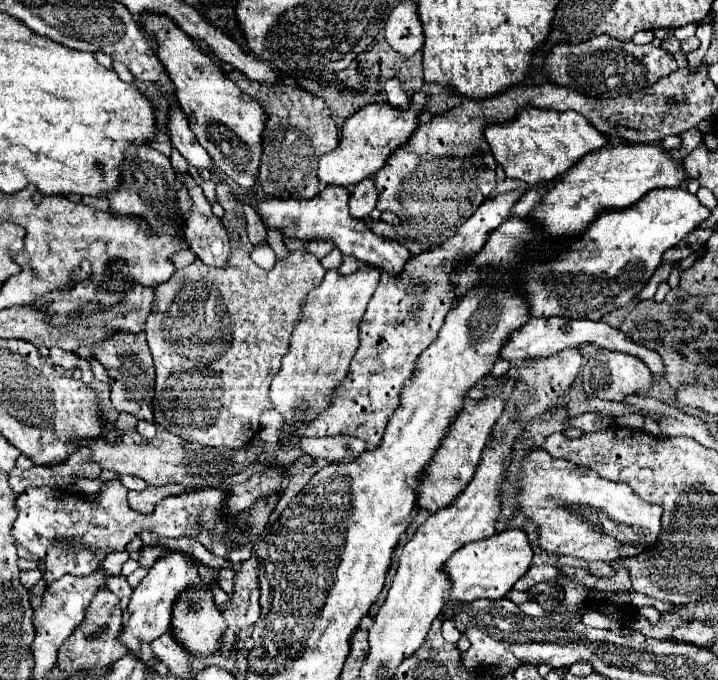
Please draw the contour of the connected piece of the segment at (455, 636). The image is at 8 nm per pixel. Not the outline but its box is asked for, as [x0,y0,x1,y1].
[443,620,461,644]

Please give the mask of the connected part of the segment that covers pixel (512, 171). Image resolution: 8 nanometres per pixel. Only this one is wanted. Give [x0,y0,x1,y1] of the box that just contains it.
[483,106,607,184]

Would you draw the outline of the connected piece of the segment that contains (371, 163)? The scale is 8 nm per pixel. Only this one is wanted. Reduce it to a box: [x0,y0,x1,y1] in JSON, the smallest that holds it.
[317,92,429,188]

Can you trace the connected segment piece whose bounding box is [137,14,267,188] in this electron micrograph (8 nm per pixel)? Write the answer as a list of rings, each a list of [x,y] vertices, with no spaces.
[[[139,14],[137,22],[147,22],[147,30],[159,38],[159,46],[155,46],[157,58],[175,84],[177,100],[187,114],[199,144],[209,152],[225,176],[243,188],[251,188],[259,172],[261,132],[267,118],[261,104],[243,94],[243,90],[239,90],[239,86],[223,74],[201,48],[193,46],[193,40],[187,38],[187,34],[173,22],[167,22],[167,18],[159,18],[159,14]]]

